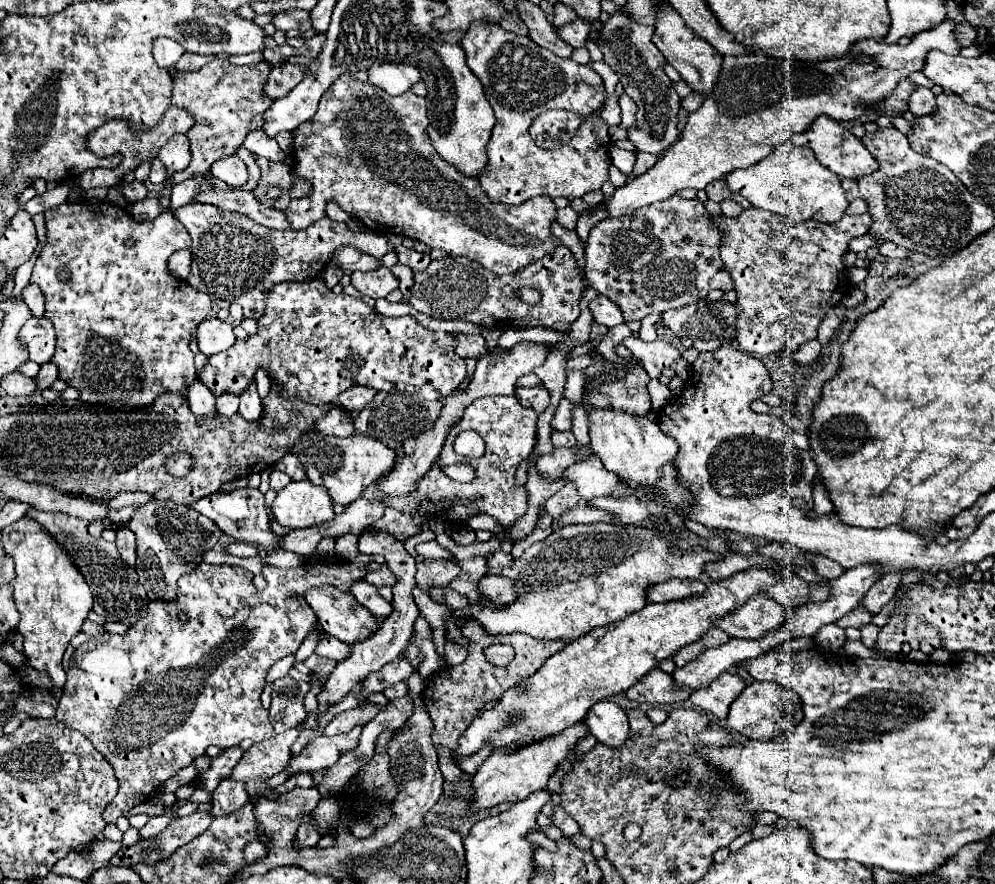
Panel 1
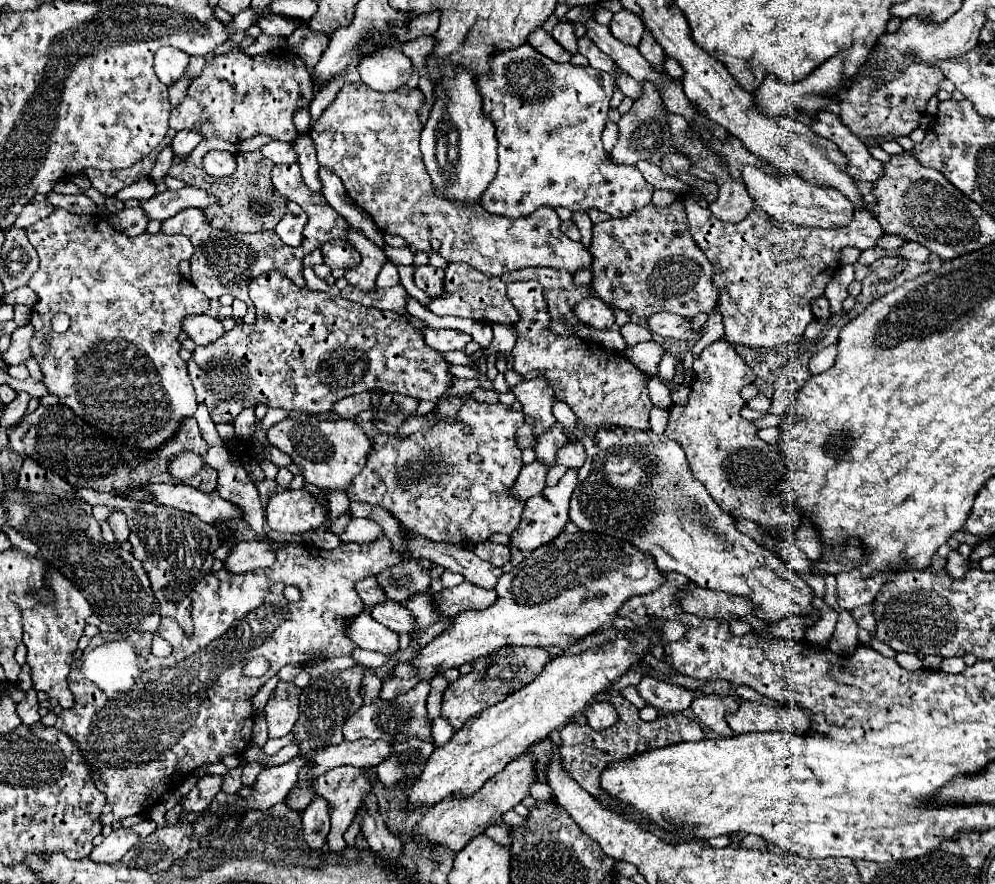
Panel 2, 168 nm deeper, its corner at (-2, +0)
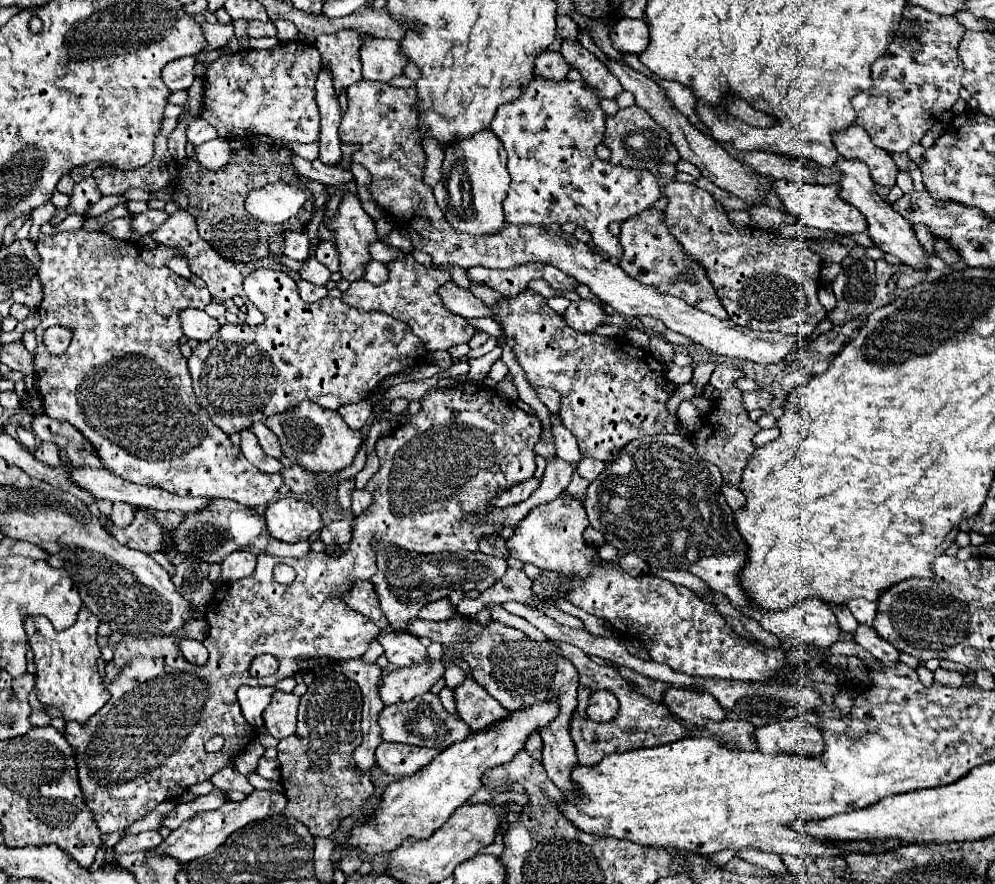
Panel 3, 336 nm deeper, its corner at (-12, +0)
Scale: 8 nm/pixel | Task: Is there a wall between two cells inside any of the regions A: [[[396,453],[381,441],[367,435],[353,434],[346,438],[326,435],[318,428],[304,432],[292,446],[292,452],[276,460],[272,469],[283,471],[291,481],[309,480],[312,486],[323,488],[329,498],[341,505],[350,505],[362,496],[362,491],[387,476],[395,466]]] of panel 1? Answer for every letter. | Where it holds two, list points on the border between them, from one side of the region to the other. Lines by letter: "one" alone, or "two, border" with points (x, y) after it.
A: two, border (292, 452), (303, 467), (304, 475), (307, 479)

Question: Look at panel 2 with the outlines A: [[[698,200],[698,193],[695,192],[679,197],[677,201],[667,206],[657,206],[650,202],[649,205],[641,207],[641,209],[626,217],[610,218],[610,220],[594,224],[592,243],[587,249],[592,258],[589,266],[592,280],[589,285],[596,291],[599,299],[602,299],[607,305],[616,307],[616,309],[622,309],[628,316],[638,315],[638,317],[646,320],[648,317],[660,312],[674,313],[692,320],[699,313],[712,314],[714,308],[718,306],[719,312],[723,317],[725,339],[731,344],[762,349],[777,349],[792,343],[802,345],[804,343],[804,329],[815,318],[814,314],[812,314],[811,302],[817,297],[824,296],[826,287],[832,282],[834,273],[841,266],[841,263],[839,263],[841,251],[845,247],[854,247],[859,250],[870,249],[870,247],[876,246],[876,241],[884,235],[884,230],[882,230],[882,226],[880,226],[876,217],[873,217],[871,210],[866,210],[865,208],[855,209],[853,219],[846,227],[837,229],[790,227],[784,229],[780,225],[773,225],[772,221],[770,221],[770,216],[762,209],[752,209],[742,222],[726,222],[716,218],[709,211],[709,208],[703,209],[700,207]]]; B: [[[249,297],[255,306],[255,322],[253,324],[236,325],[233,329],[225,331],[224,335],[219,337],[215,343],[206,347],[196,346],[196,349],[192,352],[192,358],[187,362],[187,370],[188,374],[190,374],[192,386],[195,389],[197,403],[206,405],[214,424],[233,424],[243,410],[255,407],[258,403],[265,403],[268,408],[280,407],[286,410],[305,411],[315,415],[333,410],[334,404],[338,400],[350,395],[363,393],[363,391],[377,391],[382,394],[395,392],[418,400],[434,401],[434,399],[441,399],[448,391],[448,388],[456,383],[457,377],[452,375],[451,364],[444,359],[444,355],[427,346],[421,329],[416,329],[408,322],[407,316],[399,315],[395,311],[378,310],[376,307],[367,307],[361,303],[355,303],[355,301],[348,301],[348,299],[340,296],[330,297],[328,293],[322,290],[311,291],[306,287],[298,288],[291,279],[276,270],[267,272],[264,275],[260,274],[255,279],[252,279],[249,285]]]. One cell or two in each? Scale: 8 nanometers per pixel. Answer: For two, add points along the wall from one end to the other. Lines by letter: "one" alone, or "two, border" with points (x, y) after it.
A: two, border (682, 197), (690, 237), (713, 267), (713, 282), (718, 289), (717, 305)
B: one

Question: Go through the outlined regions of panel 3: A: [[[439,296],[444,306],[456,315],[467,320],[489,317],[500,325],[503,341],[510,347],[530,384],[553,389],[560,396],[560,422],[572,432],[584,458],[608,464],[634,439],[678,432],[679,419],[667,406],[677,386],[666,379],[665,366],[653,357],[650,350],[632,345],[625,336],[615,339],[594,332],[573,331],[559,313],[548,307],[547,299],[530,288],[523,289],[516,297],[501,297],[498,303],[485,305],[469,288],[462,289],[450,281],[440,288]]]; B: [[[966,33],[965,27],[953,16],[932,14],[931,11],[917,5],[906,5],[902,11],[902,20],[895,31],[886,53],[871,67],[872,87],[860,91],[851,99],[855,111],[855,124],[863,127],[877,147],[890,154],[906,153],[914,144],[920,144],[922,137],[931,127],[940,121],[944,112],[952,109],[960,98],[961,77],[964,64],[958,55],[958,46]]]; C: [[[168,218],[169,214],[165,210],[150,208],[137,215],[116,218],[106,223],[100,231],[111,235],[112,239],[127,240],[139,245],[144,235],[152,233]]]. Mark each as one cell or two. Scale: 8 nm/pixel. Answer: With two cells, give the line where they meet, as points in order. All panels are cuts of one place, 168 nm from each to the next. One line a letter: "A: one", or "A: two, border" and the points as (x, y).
A: one
B: one
C: two, border (131, 216), (130, 227), (134, 235), (127, 240)

